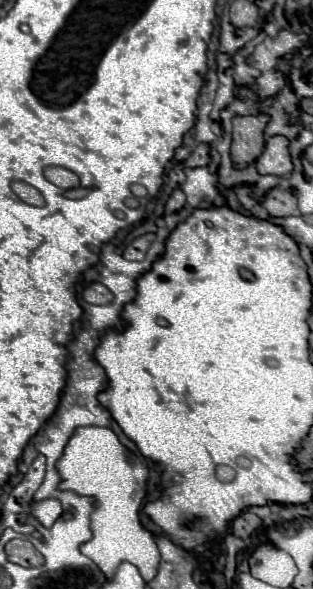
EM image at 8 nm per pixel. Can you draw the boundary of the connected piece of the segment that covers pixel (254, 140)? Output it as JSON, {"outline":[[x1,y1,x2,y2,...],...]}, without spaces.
{"outline":[[258,112,258,116,236,116,234,138,232,138,232,160,238,168,252,164,264,150,264,128,270,116,266,112]]}

